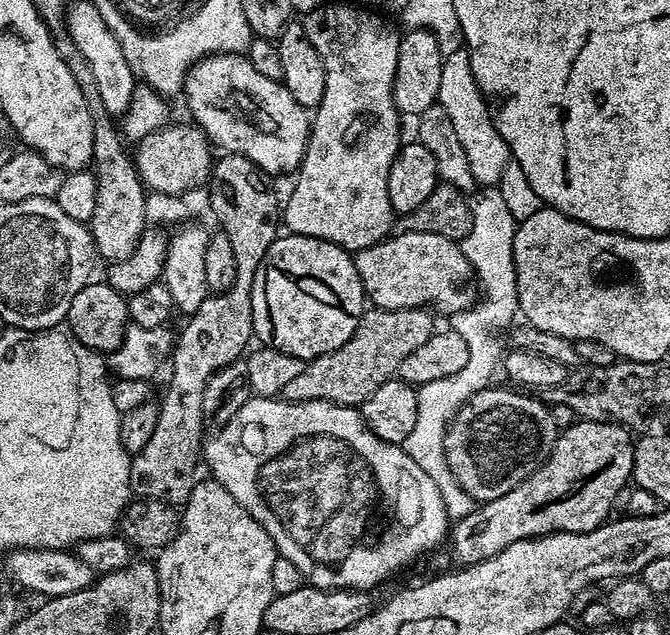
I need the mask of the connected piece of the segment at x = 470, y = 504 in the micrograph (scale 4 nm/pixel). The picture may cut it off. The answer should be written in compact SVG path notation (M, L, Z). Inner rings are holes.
M473 346L470 350L470 362L466 362L466 370L458 374L450 374L450 378L438 378L438 382L426 382L419 385L416 397L418 398L418 419L414 422L414 430L405 438L402 445L405 454L422 466L422 474L438 486L438 494L444 503L444 509L449 521L455 522L466 518L474 507L474 501L462 486L458 486L458 478L450 470L446 462L446 434L448 425L452 423L452 417L476 392L489 387L493 383L492 375L498 372L498 360L486 353L480 352L480 348Z

